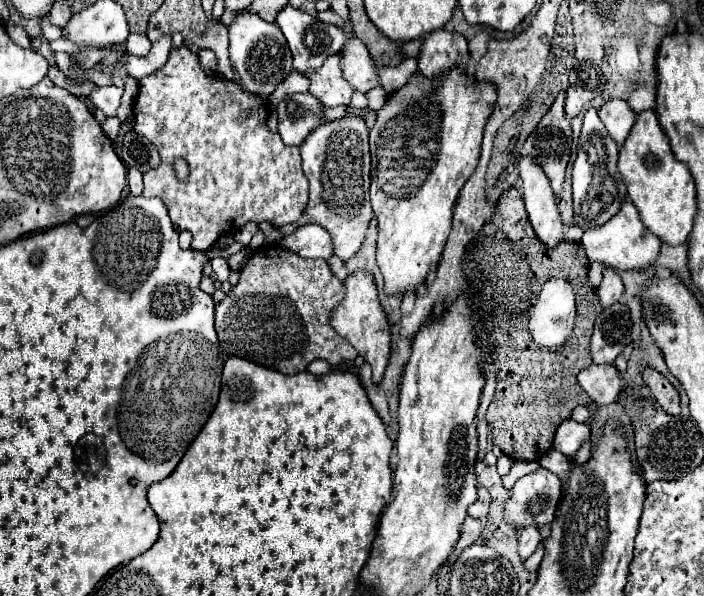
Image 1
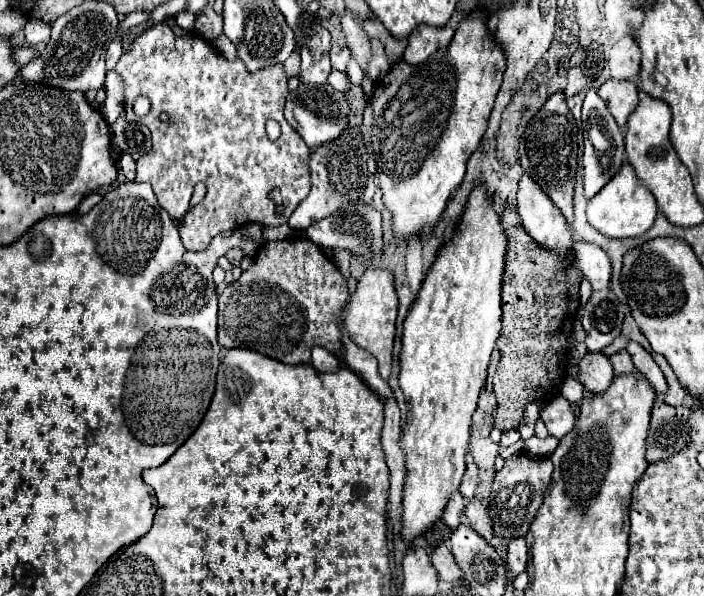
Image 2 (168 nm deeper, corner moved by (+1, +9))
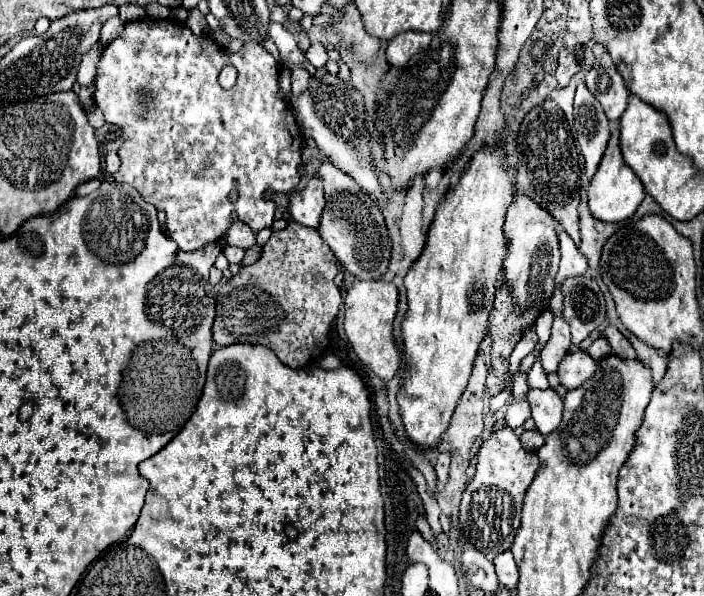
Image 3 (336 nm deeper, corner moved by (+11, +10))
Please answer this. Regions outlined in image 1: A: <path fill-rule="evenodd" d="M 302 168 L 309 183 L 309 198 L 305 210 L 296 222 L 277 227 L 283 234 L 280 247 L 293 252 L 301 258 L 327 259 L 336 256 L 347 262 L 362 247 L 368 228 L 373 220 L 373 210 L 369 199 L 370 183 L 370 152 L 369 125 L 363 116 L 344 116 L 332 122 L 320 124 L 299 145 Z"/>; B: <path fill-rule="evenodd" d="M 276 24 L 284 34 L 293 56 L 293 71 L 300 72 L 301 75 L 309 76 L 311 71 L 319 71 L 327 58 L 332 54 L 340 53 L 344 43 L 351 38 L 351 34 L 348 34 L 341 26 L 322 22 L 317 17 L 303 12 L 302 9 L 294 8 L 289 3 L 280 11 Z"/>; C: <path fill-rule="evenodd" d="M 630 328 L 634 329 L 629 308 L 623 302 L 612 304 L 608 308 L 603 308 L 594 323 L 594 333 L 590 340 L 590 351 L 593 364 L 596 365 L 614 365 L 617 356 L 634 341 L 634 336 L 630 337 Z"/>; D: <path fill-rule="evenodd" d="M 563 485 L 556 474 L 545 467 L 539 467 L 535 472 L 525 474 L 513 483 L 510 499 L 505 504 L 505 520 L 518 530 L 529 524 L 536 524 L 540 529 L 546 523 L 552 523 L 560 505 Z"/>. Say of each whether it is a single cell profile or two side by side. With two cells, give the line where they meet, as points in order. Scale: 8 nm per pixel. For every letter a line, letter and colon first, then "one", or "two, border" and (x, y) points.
A: two, border (284, 235), (295, 230), (300, 225), (315, 223), (321, 226), (329, 235), (333, 254)
B: one
C: one
D: one

